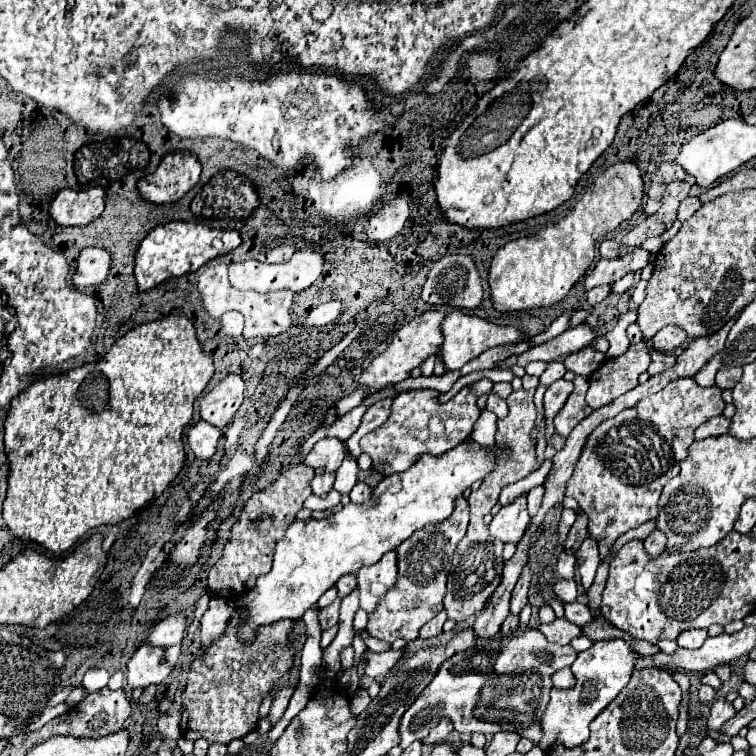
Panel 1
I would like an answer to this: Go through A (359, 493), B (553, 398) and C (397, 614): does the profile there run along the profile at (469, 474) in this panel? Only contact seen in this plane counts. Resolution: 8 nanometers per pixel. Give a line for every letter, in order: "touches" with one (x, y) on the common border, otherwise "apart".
A: touches (364, 500)
B: apart
C: touches (429, 523)

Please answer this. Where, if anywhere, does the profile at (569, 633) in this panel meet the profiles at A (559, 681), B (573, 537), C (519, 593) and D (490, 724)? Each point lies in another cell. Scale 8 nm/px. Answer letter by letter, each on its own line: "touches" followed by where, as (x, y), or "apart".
A: apart
B: apart
C: apart
D: touches (549, 641)

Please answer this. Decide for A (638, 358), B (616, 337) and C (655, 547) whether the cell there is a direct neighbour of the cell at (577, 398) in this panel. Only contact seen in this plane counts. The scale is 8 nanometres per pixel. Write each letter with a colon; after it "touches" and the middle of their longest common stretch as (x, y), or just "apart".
A: touches (585, 396)
B: apart
C: apart

